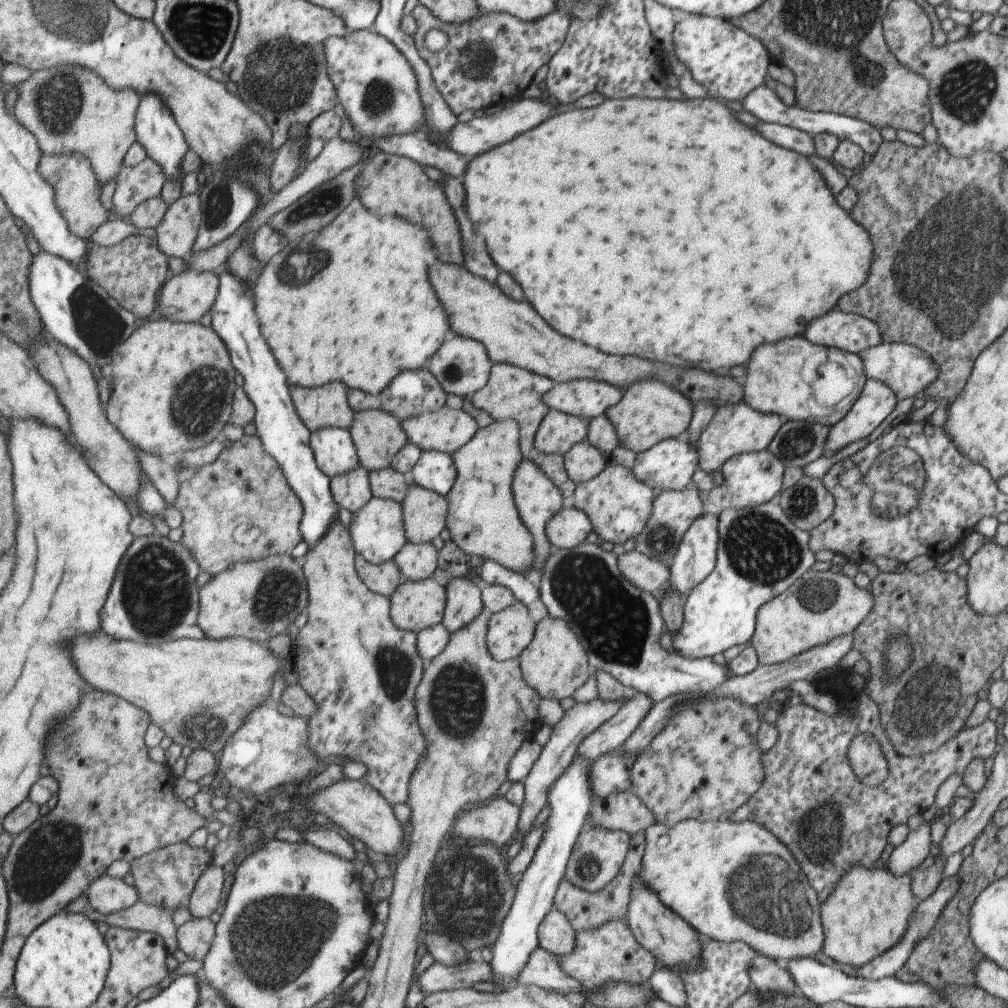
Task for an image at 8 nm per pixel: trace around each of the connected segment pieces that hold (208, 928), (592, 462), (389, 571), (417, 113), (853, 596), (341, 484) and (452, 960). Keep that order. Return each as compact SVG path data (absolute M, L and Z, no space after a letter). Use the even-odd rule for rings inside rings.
M194 918L178 928L178 942L180 950L188 958L205 961L213 938L215 938L216 924L209 918Z
M587 439L577 443L564 456L564 468L575 483L585 483L604 471L605 458L600 450L589 445Z
M357 554L356 566L357 576L367 588L385 597L391 596L403 580L400 570L396 568L396 562L392 560L375 565Z
M349 29L347 34L341 37L333 36L325 40L325 58L329 76L337 89L345 115L351 118L359 139L368 148L373 138L414 133L423 124L424 107L420 93L417 92L416 73L413 72L408 60L405 60L404 53L398 50L392 41L388 41L371 29L357 31Z
M809 570L792 586L793 588L787 588L785 592L775 596L775 598L769 600L757 610L755 630L749 643L756 650L759 665L780 664L819 646L819 644L825 644L829 640L836 639L837 636L852 633L864 623L869 612L872 611L872 594L869 594L867 590L859 590L851 582L851 578L847 578L841 572Z
M362 467L355 468L353 472L347 472L343 476L332 478L332 488L337 505L352 514L357 514L359 508L372 498L368 472Z
M429 930L423 936L422 942L426 945L427 953L433 958L433 962L439 962L443 966L455 966L470 960L469 952L457 942L453 942L451 936L445 936L443 932L435 934L435 930Z

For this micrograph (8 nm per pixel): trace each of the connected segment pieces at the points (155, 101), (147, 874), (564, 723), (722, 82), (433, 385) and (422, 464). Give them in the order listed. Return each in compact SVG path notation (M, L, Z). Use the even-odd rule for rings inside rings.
M147 94L147 96L141 98L136 120L138 141L147 150L148 157L155 160L157 164L161 164L167 180L181 180L182 182L186 174L183 174L183 170L181 170L181 162L187 156L187 152L191 150L191 146L189 146L188 140L176 120L176 116L171 114L169 106L163 102L161 96Z
M181 842L163 847L160 850L145 854L132 863L134 886L139 890L141 901L150 905L177 910L181 906L188 906L197 880L201 879L203 872L213 866L214 852L209 848L197 848L189 842Z
M625 693L619 700L615 702L605 702L597 697L595 700L589 700L585 703L576 703L572 708L564 712L563 717L551 727L551 735L549 740L543 746L539 757L535 760L533 766L529 770L527 776L522 781L523 786L523 804L521 804L520 823L517 824L517 833L520 840L525 834L528 834L531 824L535 822L540 809L547 804L549 788L552 788L553 782L565 772L565 768L569 766L569 762L576 756L577 748L580 747L581 740L585 740L585 736L591 735L594 731L612 719L613 714L619 710L621 704L625 702L625 698L630 693Z
M689 13L674 24L671 40L674 56L685 65L691 78L706 90L711 99L742 102L754 89L763 85L767 64L771 62L770 54L761 46L762 42L757 37L752 37L725 19Z
M427 368L401 372L399 376L388 384L383 391L376 395L364 393L362 390L349 390L349 402L353 411L377 409L391 414L397 420L407 420L413 416L421 416L427 412L435 412L445 407L445 400L449 400L449 392L441 388L439 381L429 372Z
M423 451L411 473L409 480L440 496L446 496L456 482L456 465L448 453L440 451Z

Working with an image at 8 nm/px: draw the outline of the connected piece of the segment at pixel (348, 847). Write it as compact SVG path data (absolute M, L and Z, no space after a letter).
M319 828L319 830L307 830L301 834L304 841L321 848L323 852L331 852L335 856L341 856L345 860L356 862L355 848L351 841L343 838L337 830L331 828Z

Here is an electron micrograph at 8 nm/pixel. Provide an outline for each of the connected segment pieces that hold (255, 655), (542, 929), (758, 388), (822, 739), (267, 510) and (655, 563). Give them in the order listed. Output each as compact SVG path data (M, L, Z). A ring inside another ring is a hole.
M105 632L97 636L81 636L77 644L73 644L73 656L77 656L77 668L91 686L101 688L104 693L113 694L129 700L132 704L147 710L153 723L182 748L205 748L219 756L233 738L233 734L241 728L247 716L259 708L261 704L270 703L271 690L277 674L285 674L286 688L299 683L299 674L293 666L292 656L281 658L271 652L266 644L255 642L246 637L232 637L224 640L205 639L171 640L167 644L156 646L143 642L115 642Z
M555 906L539 925L539 947L551 956L565 956L573 952L574 931L563 912Z
M795 335L789 340L781 340L781 344L765 344L753 360L745 367L745 373L741 378L743 384L743 402L756 409L761 414L775 414L782 420L805 420L809 421L807 414L807 400L809 400L809 388L799 378L799 368L805 356L809 356L811 350L817 346L808 341L804 336Z
M869 700L866 705L859 705L853 711L854 713L838 710L835 714L829 716L801 702L787 705L786 709L779 712L779 717L774 723L778 733L777 741L765 753L764 782L761 783L759 790L753 794L751 799L747 800L743 806L737 808L736 811L733 811L725 818L726 820L736 822L751 820L751 822L757 822L757 824L765 826L781 844L787 846L788 852L793 854L794 860L797 860L800 868L804 870L805 876L808 877L809 885L813 888L814 892L817 892L820 902L824 902L825 898L828 898L829 894L833 892L833 887L837 886L839 880L845 876L845 872L849 872L849 868L853 864L861 864L863 868L873 868L875 860L879 858L881 850L885 848L887 832L890 832L897 824L905 824L909 816L919 814L921 810L929 812L929 806L933 804L935 790L943 783L945 778L950 778L951 774L962 776L965 768L969 766L969 763L973 762L973 758L981 758L981 760L987 761L994 755L995 750L996 726L994 722L986 719L978 726L967 729L963 728L957 735L947 740L945 744L941 744L941 748L937 748L934 752L921 756L901 756L897 754L885 736L884 728L880 724L880 710L877 709L875 701ZM857 734L873 736L873 740L879 744L879 748L883 752L889 775L878 786L865 786L865 784L861 784L857 780L857 776L853 774L853 770L849 768L845 752L847 752L849 742ZM825 804L837 808L835 814L837 814L837 820L841 822L841 828L839 828L839 848L833 854L833 856L837 856L837 862L833 862L833 858L831 858L831 862L823 862L823 864L811 864L809 860L801 862L799 854L803 854L803 852L801 852L797 842L795 842L795 838L797 838L797 822L811 808L825 806Z
M244 435L229 448L225 448L213 464L192 472L183 480L179 489L175 508L185 516L182 526L182 542L189 548L200 570L211 578L237 564L237 562L259 561L271 556L291 555L295 546L303 542L301 522L304 520L304 504L289 485L284 470L277 460L264 448L263 441L257 436Z
M636 551L624 552L618 558L619 574L623 574L629 582L644 592L653 592L654 590L664 589L669 581L669 572L667 566L661 560L649 558L645 554Z

